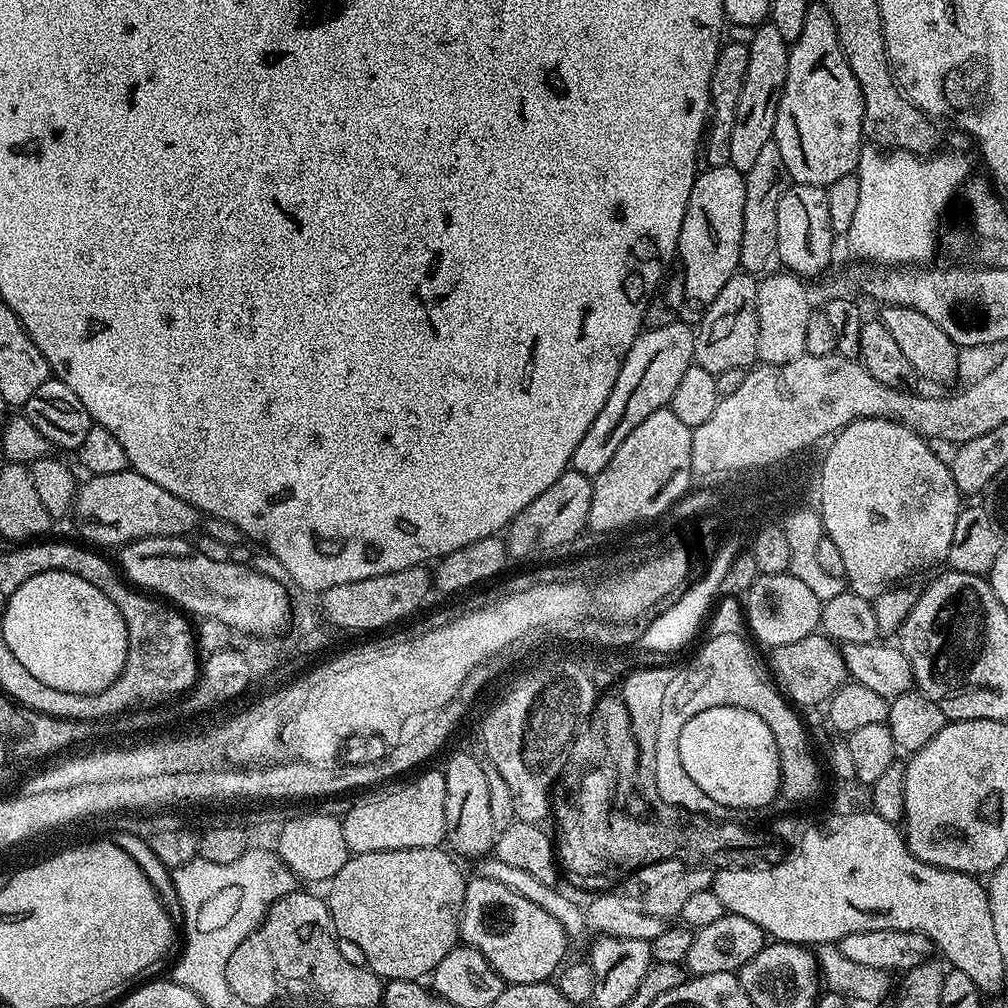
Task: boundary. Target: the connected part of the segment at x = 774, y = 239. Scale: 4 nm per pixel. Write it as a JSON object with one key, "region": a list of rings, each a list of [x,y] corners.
{"region":[[[775,139],[766,142],[766,146],[762,146],[757,160],[754,161],[754,166],[750,166],[744,181],[746,182],[746,206],[744,207],[744,221],[742,222],[740,268],[745,272],[760,274],[765,271],[763,268],[776,256],[776,247],[778,246],[778,202],[782,202],[782,194],[790,187],[786,162],[782,162],[782,150],[778,150]]]}

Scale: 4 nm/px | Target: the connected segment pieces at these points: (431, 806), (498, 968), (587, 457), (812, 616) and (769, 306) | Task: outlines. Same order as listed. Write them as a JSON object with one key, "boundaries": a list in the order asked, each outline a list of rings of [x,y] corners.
{"boundaries":[[[[443,771],[424,772],[413,784],[400,788],[397,792],[388,792],[377,800],[368,800],[365,804],[356,804],[342,816],[342,831],[346,846],[352,854],[357,852],[389,852],[390,850],[410,850],[411,848],[439,848],[446,837],[446,778]]],[[[472,878],[464,885],[464,901],[460,911],[460,940],[474,950],[478,950],[490,962],[490,966],[501,976],[505,985],[529,984],[538,982],[543,984],[551,981],[557,975],[558,969],[565,963],[564,955],[568,952],[570,937],[564,927],[542,910],[542,906],[534,906],[530,898],[522,898],[522,894],[514,894],[502,882]]],[[[683,322],[641,331],[622,362],[620,373],[614,382],[614,390],[610,390],[610,398],[606,398],[606,406],[602,406],[602,414],[594,418],[590,430],[582,434],[582,442],[578,442],[578,447],[574,449],[571,471],[595,478],[602,470],[606,470],[606,462],[614,458],[614,450],[618,450],[618,446],[626,442],[630,430],[634,430],[634,426],[642,426],[642,422],[646,422],[646,418],[650,418],[654,410],[671,405],[674,390],[678,390],[678,382],[682,382],[682,374],[686,374],[688,367],[694,363],[695,351],[696,338],[693,329]]],[[[790,572],[778,575],[761,573],[744,597],[748,624],[753,634],[768,648],[811,636],[820,625],[823,601]]],[[[787,270],[779,271],[773,276],[765,275],[763,277],[765,280],[761,279],[756,286],[758,290],[758,354],[756,358],[761,364],[785,364],[794,362],[794,358],[805,355],[806,322],[814,310],[813,305],[808,305],[808,292],[804,289],[805,281]]]]}

